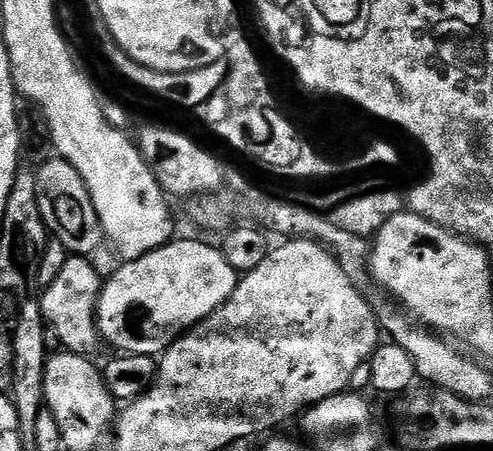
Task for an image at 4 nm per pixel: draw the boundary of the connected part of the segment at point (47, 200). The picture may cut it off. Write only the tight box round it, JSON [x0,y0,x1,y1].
[37,157,101,256]

